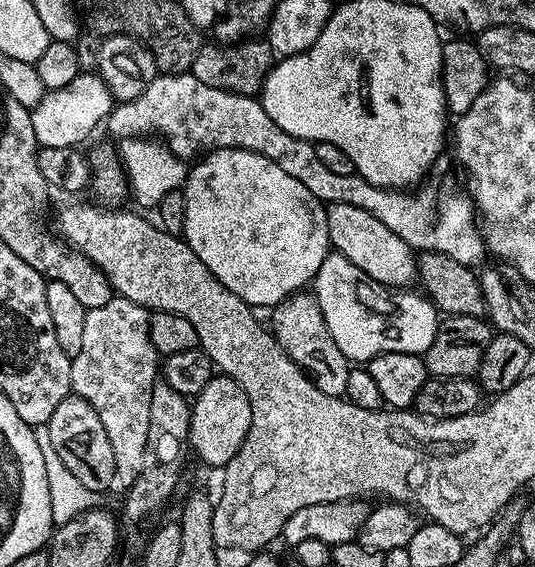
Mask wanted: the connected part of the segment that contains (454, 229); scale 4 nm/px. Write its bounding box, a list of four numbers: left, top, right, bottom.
[103,72,487,266]

